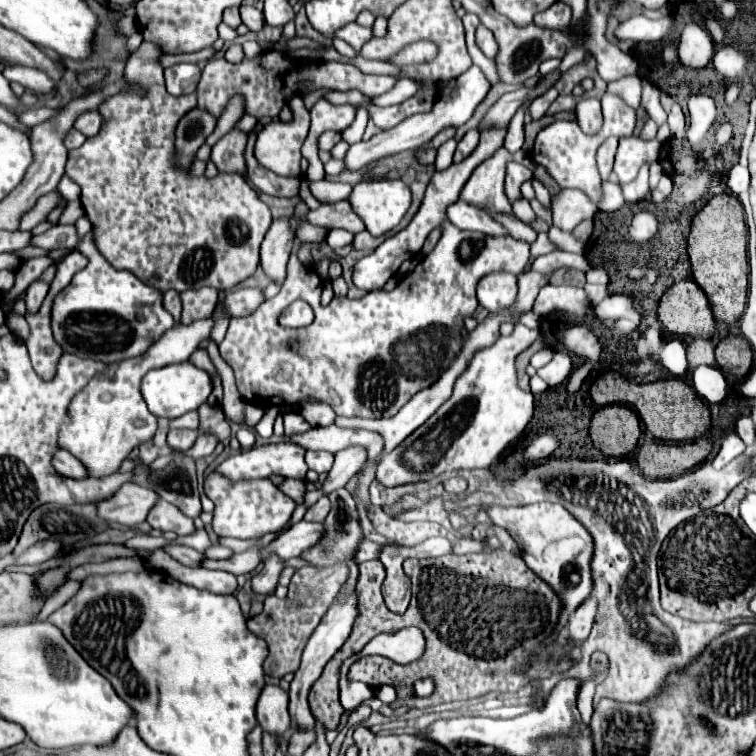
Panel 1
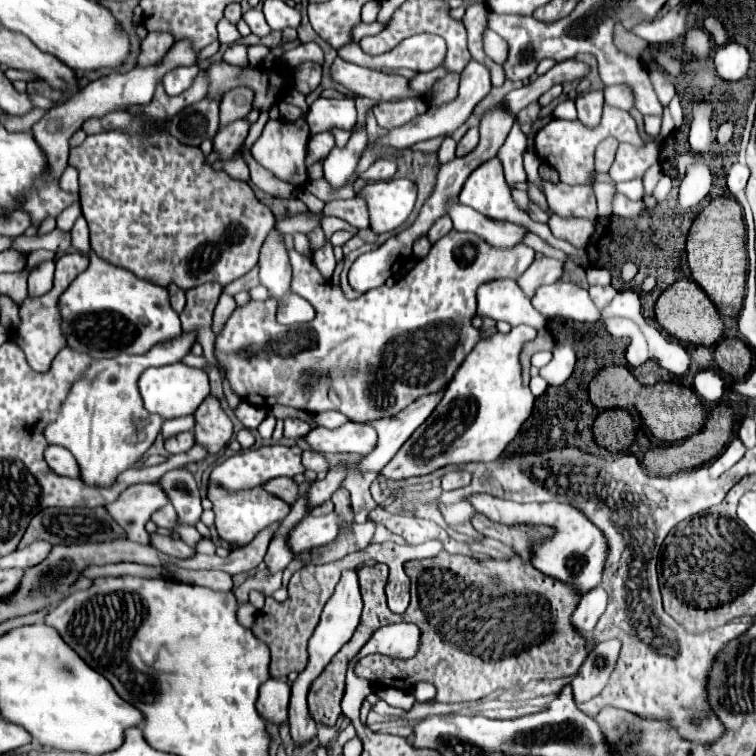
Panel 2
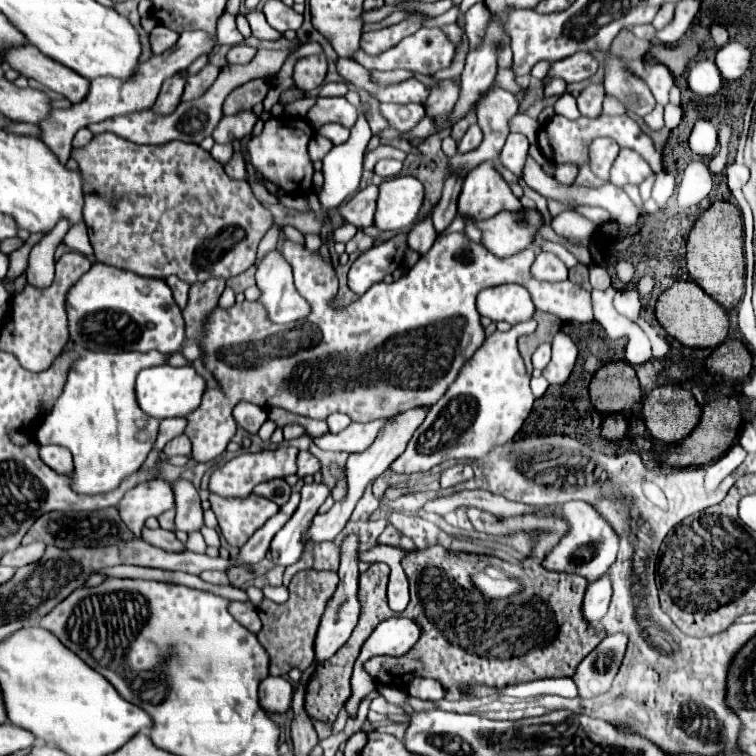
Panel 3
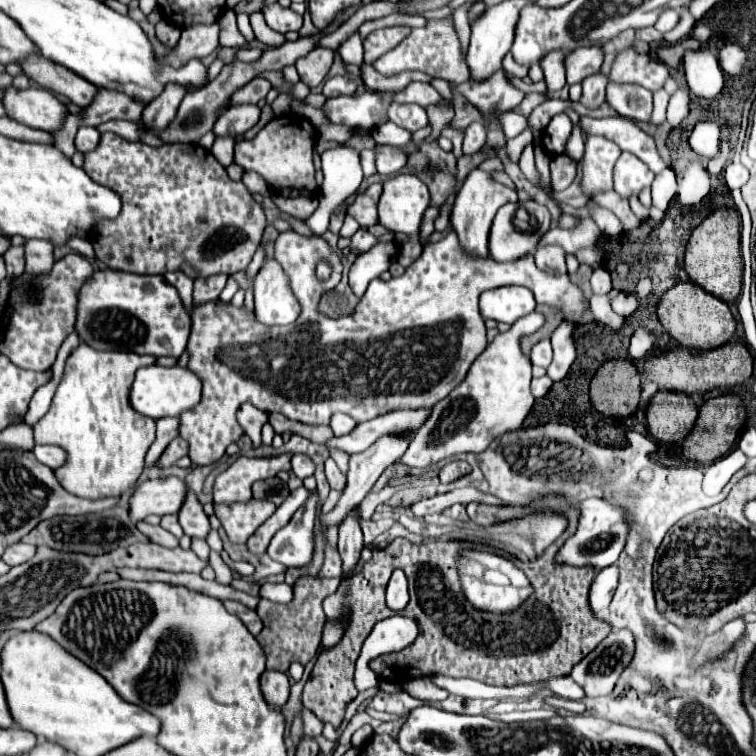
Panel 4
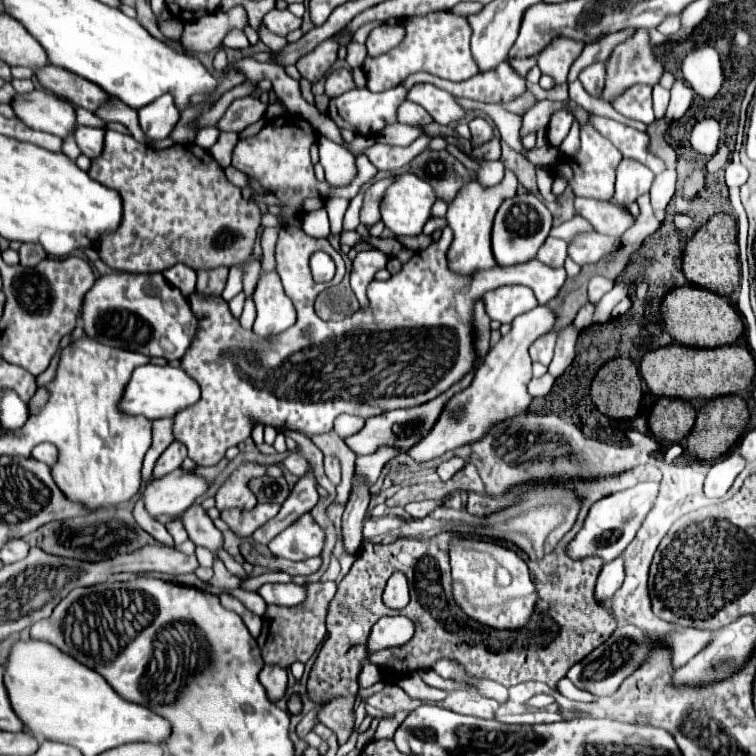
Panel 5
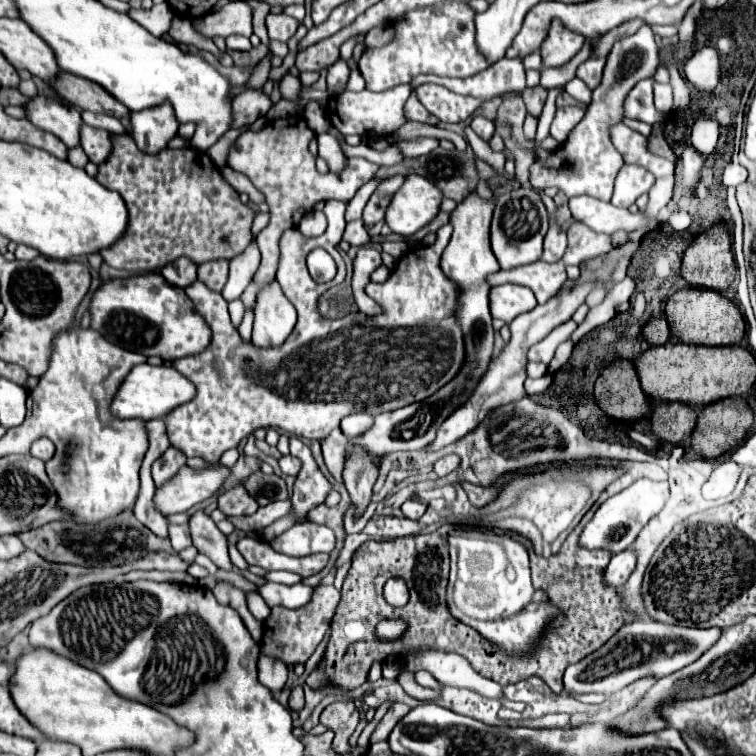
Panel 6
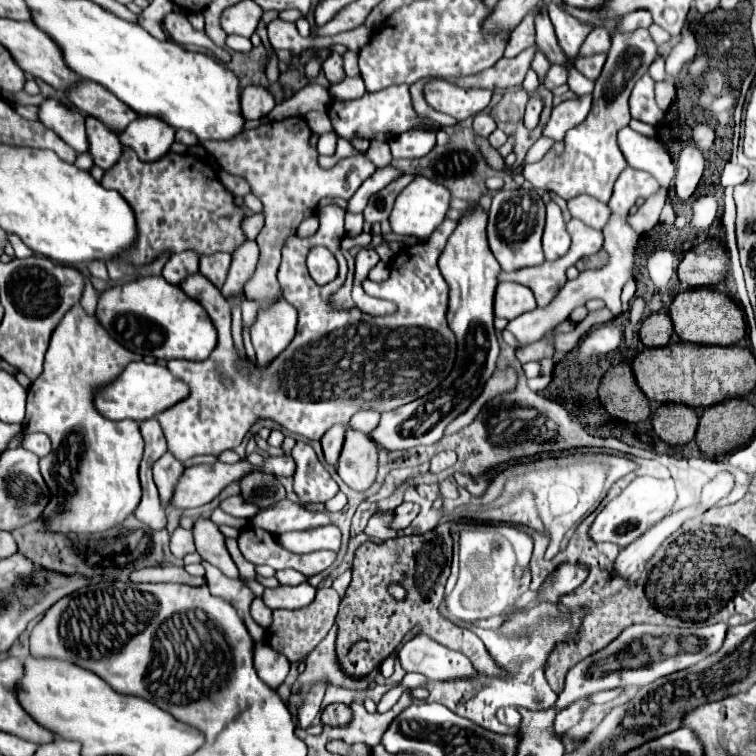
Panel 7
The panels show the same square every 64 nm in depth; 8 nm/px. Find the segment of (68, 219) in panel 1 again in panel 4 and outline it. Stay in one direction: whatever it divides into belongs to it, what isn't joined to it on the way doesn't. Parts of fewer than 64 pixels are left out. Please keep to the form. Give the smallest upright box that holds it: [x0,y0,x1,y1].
[24,240,54,274]

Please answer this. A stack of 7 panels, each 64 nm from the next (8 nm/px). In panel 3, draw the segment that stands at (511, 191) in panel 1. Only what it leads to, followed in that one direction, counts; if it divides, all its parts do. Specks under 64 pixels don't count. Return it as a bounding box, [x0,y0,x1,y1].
[498,134,530,176]

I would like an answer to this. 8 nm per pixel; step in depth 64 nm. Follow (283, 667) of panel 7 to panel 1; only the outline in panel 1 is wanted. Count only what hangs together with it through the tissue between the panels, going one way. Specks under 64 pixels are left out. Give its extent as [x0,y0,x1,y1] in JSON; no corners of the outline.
[256,686,290,734]

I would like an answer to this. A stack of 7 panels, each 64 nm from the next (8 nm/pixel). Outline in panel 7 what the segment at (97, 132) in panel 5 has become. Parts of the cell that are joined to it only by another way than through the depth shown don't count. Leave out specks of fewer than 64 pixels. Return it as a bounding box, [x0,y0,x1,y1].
[86,116,122,170]

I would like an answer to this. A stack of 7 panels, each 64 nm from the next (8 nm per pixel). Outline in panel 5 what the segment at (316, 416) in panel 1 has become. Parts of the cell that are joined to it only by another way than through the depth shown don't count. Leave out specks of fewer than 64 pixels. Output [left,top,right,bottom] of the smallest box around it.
[334,414,366,438]

